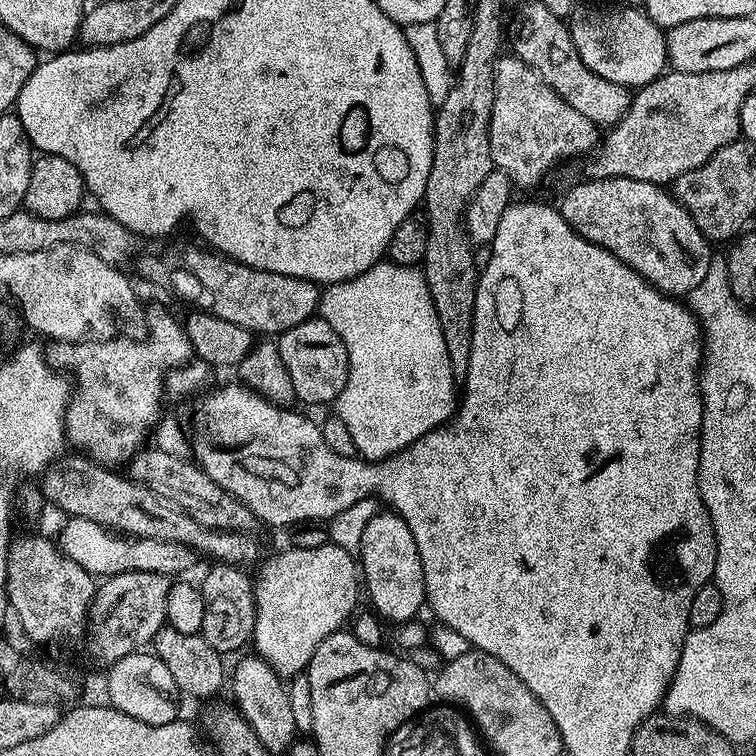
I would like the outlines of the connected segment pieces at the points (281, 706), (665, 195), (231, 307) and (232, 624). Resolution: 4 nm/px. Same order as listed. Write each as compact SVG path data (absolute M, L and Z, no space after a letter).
M249 654L236 669L230 672L230 688L235 707L244 721L258 734L258 742L270 754L287 753L297 739L298 733L294 724L293 707L290 706L289 685L255 654Z
M612 176L608 180L588 178L585 181L585 184L574 185L565 194L564 201L558 204L559 212L579 236L599 248L604 248L666 296L687 297L698 286L698 282L706 278L706 270L710 270L712 265L713 245L698 230L694 220L684 207L677 203L671 191L665 190L659 184L638 182L617 176Z
M188 244L185 248L174 249L172 257L168 261L150 261L148 269L144 272L145 278L153 280L156 284L165 280L170 291L177 292L186 303L192 304L188 306L208 312L211 316L217 316L226 322L234 322L234 326L242 326L254 334L279 334L294 326L302 326L302 322L311 320L317 315L322 292L312 281L273 272L263 272L257 268L240 264L236 260L230 260L227 256L217 254L207 247L199 247L195 248L194 245Z
M219 562L199 581L202 602L206 602L206 614L202 618L202 630L199 636L221 654L236 652L245 643L251 641L256 625L256 585L253 577L247 576L243 567Z

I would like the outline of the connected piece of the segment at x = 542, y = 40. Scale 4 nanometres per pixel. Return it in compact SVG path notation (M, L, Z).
M532 2L521 10L520 20L511 51L526 66L533 68L561 99L574 106L574 110L578 110L582 118L607 130L627 114L632 105L633 93L627 87L597 76L583 65L571 40L569 25L561 17L550 14L550 10L546 10L546 6L539 2Z

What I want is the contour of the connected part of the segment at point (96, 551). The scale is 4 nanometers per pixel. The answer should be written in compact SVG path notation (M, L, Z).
M81 516L67 522L69 524L60 532L58 547L94 578L107 578L123 572L149 572L169 578L180 578L188 574L195 566L196 560L198 561L198 553L194 549L182 546L178 542L141 540L123 534L113 534L98 522L90 522Z

